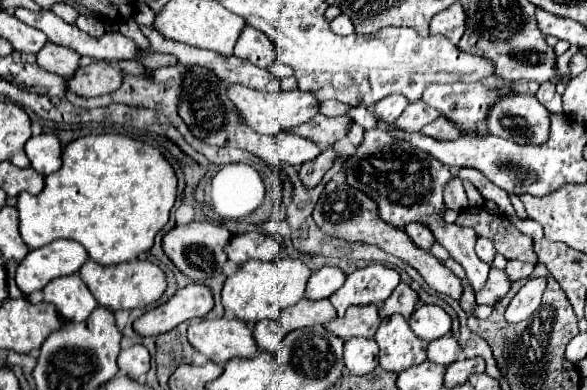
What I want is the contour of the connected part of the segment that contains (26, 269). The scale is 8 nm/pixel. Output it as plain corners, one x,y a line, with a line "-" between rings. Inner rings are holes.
56,240
30,250
16,270
16,286
22,294
42,290
50,280
74,274
88,260
88,252
74,240

